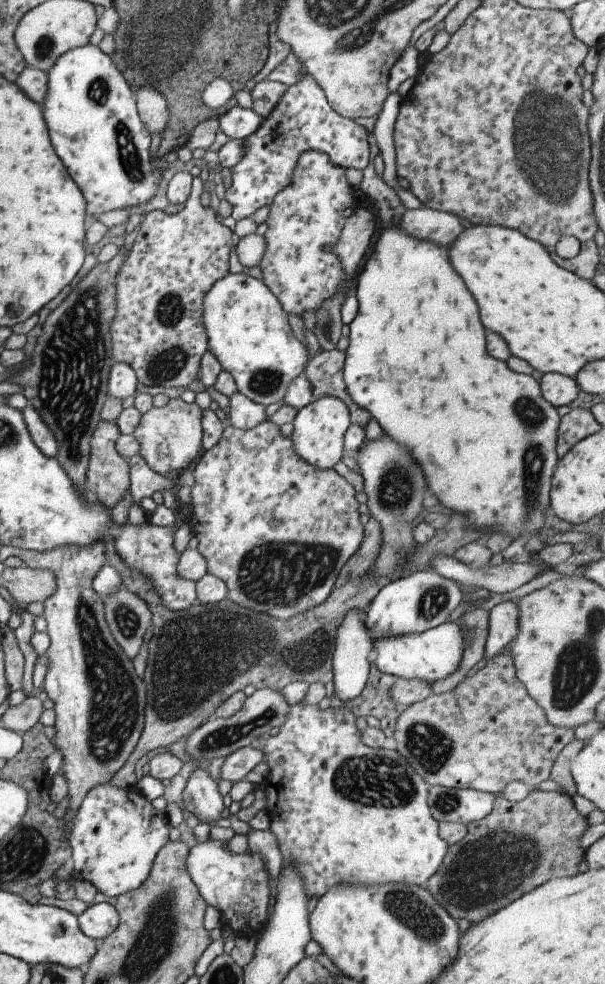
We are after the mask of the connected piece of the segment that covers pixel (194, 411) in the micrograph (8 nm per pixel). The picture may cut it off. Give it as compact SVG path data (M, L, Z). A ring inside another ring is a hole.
M180 397L171 398L163 407L153 406L141 415L132 435L140 443L138 455L159 475L185 470L198 458L203 447L202 409L196 403L186 403Z

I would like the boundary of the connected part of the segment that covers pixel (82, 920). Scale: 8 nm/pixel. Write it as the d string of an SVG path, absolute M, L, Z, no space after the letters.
M103 902L90 905L78 916L80 930L99 943L103 938L112 934L119 923L117 908Z

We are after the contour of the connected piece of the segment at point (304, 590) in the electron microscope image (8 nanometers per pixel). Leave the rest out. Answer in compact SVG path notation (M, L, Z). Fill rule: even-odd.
M267 420L247 431L232 425L224 429L220 440L210 450L205 451L195 464L193 475L196 482L191 486L193 512L189 522L192 534L199 540L197 551L206 559L208 573L227 584L227 598L250 610L286 620L322 604L331 595L344 565L362 544L365 526L362 525L361 514L358 513L359 503L355 495L357 490L334 469L318 470L300 458L300 455L294 452L292 441L289 437L283 437L279 428Z

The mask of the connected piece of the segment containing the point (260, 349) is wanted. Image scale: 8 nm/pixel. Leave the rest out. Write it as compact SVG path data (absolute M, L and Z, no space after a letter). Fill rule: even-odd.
M226 273L204 295L202 322L207 332L207 350L219 360L222 370L234 378L237 392L265 407L284 400L288 385L304 372L307 348L292 333L288 313L276 295L260 280L244 273Z

